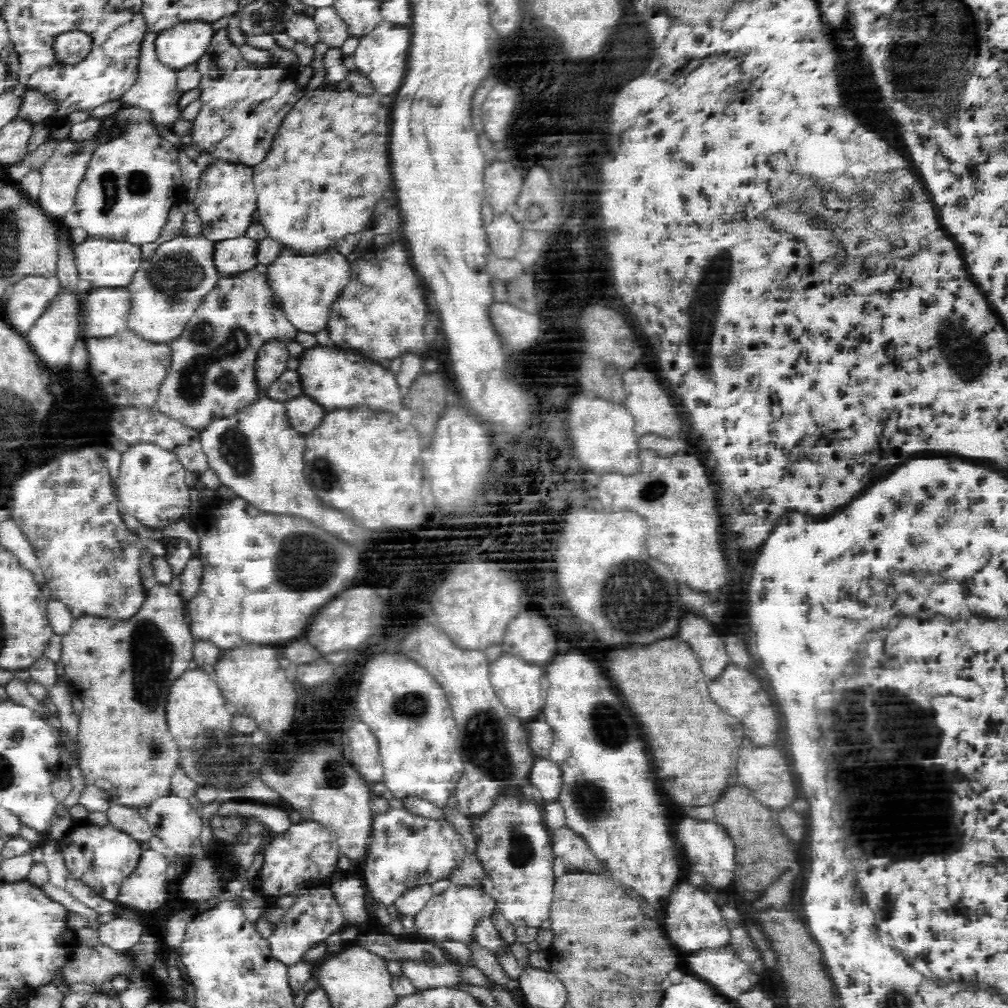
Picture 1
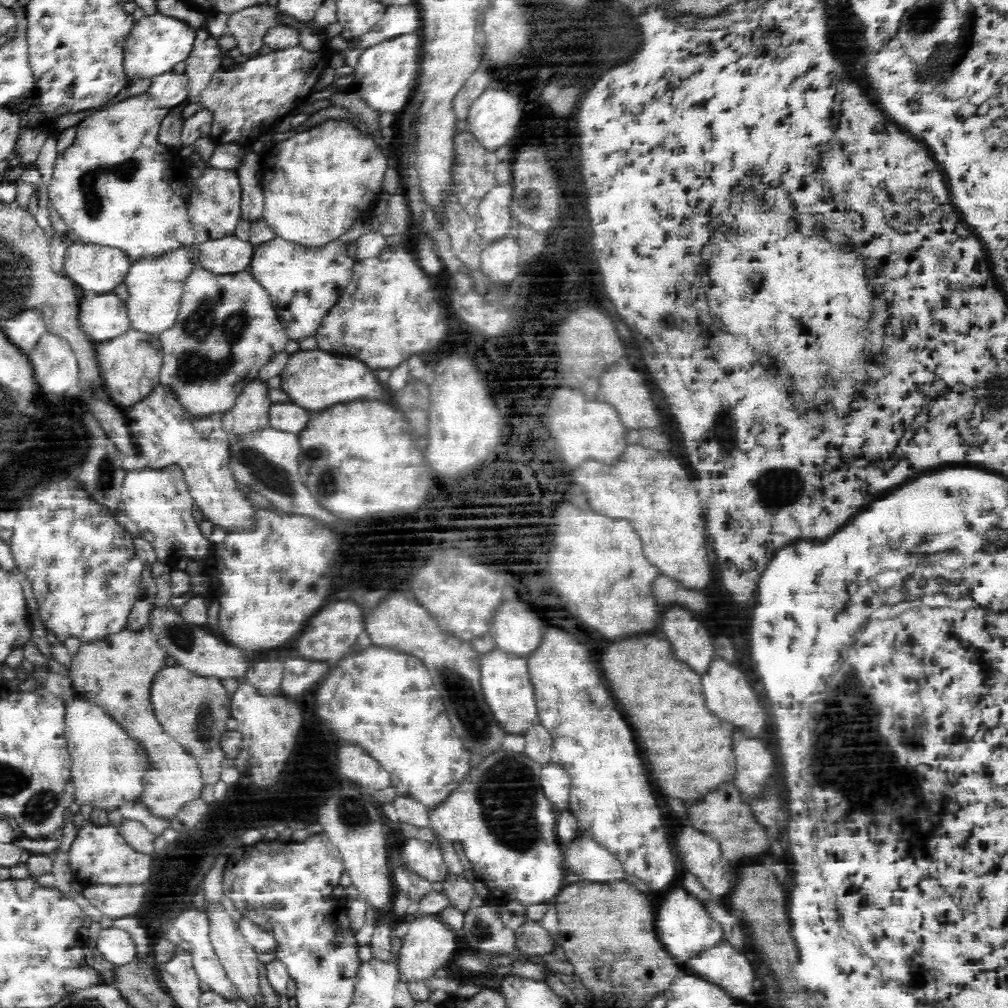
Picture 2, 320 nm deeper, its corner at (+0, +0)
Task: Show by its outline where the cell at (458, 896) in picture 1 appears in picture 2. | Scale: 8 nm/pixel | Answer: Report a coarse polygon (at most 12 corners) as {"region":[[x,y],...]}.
{"region":[[418,910],[396,957],[402,980],[434,977],[458,936]]}

